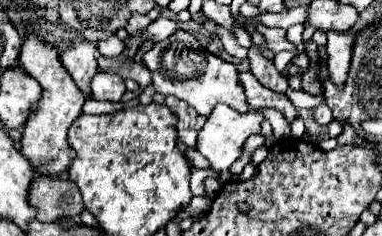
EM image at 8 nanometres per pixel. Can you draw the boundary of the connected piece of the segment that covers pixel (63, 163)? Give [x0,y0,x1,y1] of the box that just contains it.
[20,35,86,177]

